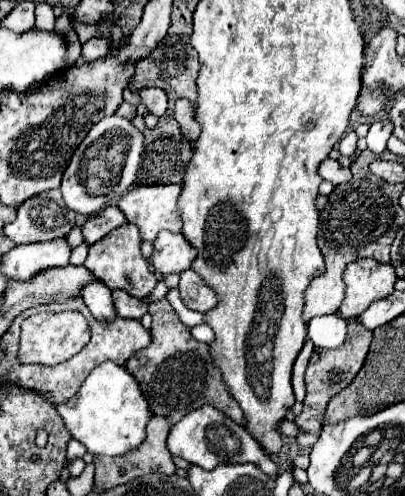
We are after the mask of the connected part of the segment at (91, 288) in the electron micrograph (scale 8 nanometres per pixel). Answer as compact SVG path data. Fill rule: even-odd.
M103 282L87 284L83 288L81 296L83 296L87 308L91 310L91 314L95 316L95 320L111 322L113 318L117 318L117 312L115 312L115 306L113 306L113 298L111 298L111 290Z

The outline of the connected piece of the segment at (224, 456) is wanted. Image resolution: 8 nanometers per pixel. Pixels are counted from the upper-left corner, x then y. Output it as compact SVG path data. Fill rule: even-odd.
M201 406L189 414L183 416L181 422L177 422L167 438L167 448L173 456L185 458L191 464L197 464L201 468L213 470L219 464L257 464L267 476L277 476L275 462L263 452L261 444L249 434L249 430L237 422L233 422L229 416L219 412L213 406Z

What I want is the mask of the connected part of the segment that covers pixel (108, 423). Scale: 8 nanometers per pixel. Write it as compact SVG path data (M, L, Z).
M103 362L91 370L77 396L65 404L53 404L51 394L39 394L47 404L57 408L67 430L73 438L87 446L87 452L93 456L121 456L145 442L145 428L151 420L149 404L137 384L137 380L127 372L125 366Z

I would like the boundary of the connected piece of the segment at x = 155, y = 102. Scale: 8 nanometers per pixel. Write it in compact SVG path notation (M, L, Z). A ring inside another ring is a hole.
M143 88L141 92L143 102L147 104L147 110L155 116L163 116L167 110L167 94L159 88Z

